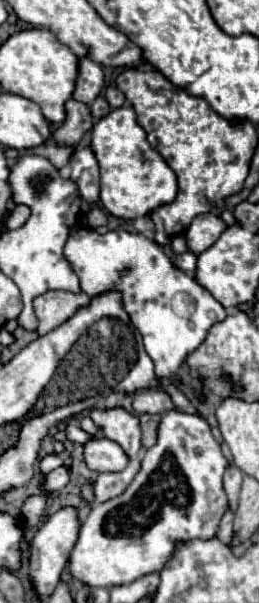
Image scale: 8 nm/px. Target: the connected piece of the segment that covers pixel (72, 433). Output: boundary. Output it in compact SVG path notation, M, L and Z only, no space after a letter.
M68 424L68 426L64 428L64 432L66 432L66 438L72 440L72 442L78 442L78 444L86 444L86 442L88 442L88 434L86 434L82 428L78 428L78 426Z

